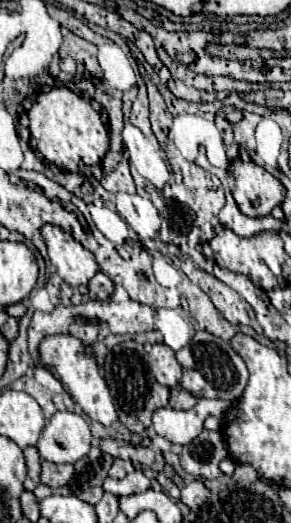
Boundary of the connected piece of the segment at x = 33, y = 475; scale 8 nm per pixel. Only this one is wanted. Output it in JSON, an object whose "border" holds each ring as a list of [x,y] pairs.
{"border":[[[29,446],[23,450],[25,460],[27,460],[27,480],[25,480],[25,490],[33,490],[39,484],[39,474],[41,474],[41,456],[35,446]]]}

